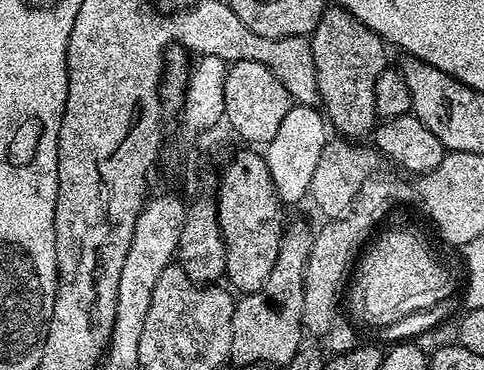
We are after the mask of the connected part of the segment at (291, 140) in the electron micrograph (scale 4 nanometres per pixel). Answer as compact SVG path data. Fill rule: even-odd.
M294 104L283 118L283 124L275 134L275 139L271 139L271 143L264 146L263 156L267 163L267 171L271 171L271 183L277 192L278 201L286 206L309 197L315 166L319 163L319 155L323 155L323 147L327 140L321 121L323 122L322 114L314 106Z

